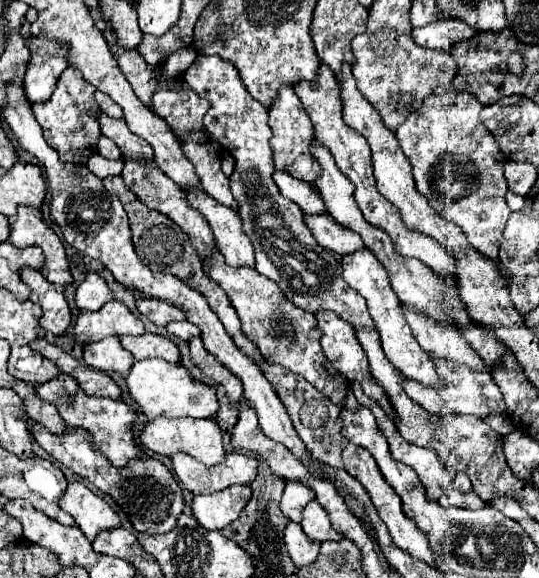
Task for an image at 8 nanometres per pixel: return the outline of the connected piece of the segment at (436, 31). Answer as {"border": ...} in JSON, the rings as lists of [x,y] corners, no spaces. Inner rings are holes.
{"border":[[[443,19],[421,29],[413,29],[413,39],[417,45],[427,49],[445,49],[449,51],[455,43],[475,37],[479,31],[465,25],[461,19]]]}

